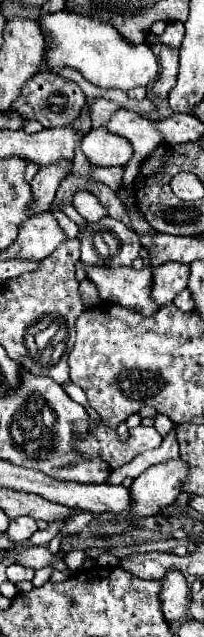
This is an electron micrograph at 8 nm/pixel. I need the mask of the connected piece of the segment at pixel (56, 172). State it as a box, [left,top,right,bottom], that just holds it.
[30,160,72,214]

